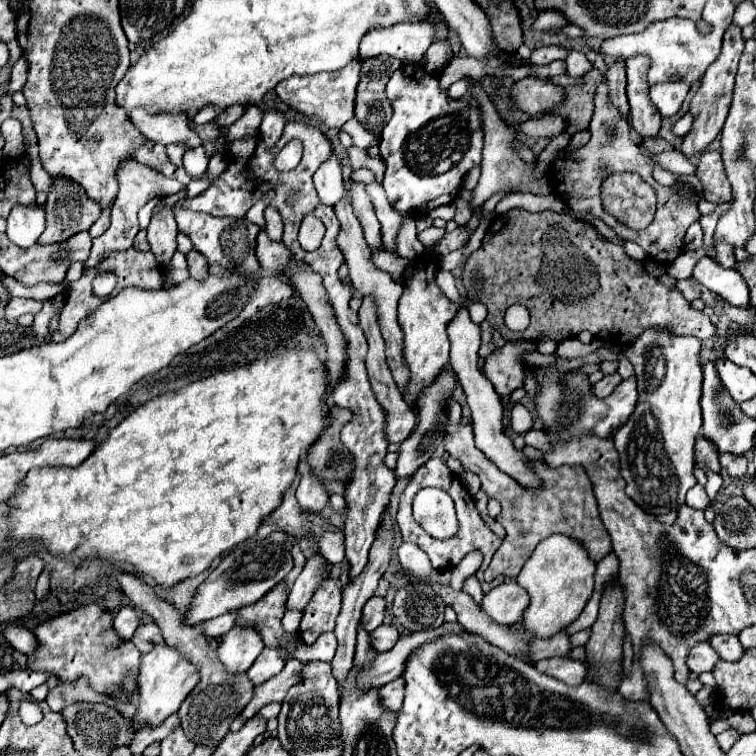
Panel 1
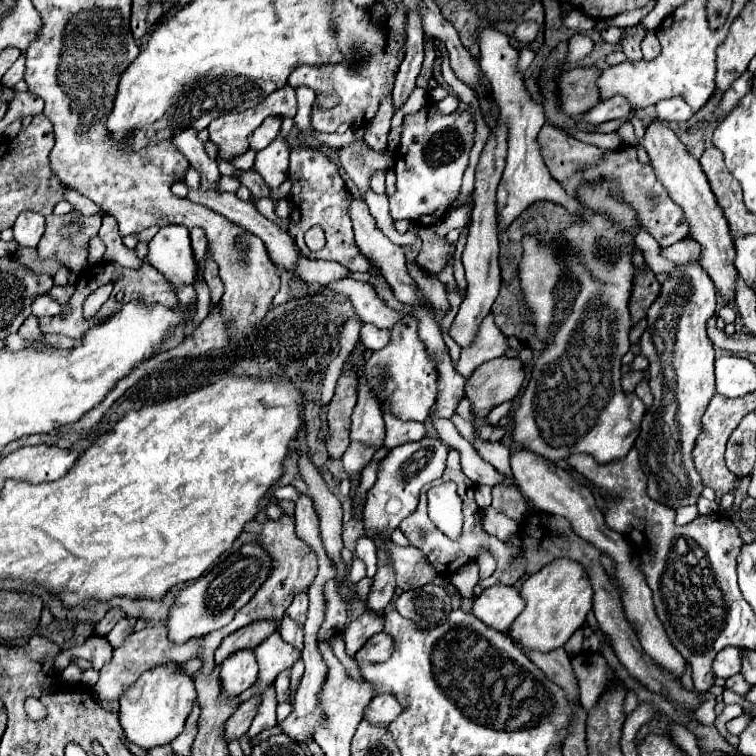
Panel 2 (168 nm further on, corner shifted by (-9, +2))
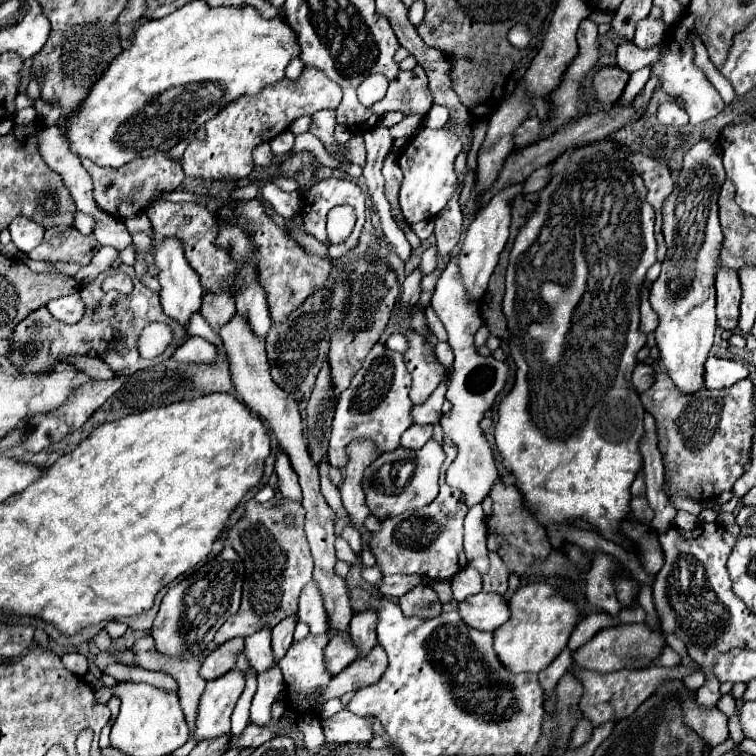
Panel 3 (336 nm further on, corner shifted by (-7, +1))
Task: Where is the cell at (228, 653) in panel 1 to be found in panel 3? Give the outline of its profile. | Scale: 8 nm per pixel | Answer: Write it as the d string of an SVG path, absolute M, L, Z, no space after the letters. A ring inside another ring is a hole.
M239 669L227 671L223 677L207 683L207 689L199 701L197 729L193 739L213 739L229 733L229 717L237 699L245 689L245 673Z

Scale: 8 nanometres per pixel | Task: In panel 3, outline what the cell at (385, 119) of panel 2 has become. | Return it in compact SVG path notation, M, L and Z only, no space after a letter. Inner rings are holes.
M389 153L383 161L383 177L385 177L385 195L391 203L391 213L399 221L397 193L399 193L399 185L401 185L401 179L403 179L403 171L401 171L401 167L397 163L397 157L393 153Z

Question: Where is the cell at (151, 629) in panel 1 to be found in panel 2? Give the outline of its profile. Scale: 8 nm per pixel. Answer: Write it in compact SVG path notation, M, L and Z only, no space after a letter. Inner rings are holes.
M163 624L143 628L141 632L133 632L131 636L125 638L125 642L119 648L115 648L113 660L99 670L101 676L99 676L99 682L93 686L93 694L97 696L97 700L119 700L121 692L125 692L125 688L129 688L129 684L133 684L143 672L147 672L155 666L161 666L161 664L169 664L169 662L181 664L189 658L195 658L197 648L199 648L197 642L199 642L199 638L193 642L189 640L185 644L175 644L167 638Z

